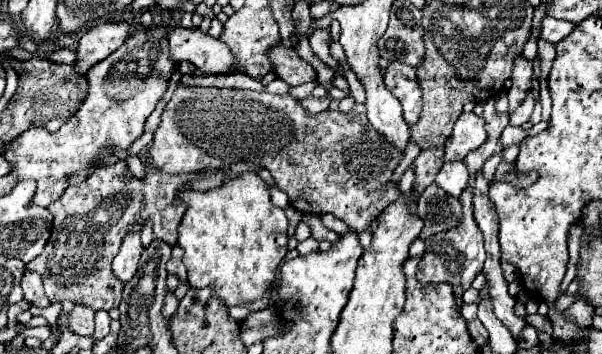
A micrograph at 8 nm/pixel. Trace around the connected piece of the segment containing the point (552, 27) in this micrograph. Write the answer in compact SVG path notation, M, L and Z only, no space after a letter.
M546 16L542 20L542 38L548 40L548 42L552 42L552 44L556 44L562 38L566 38L574 30L574 26L576 24L568 22L568 20L556 20L556 18Z

